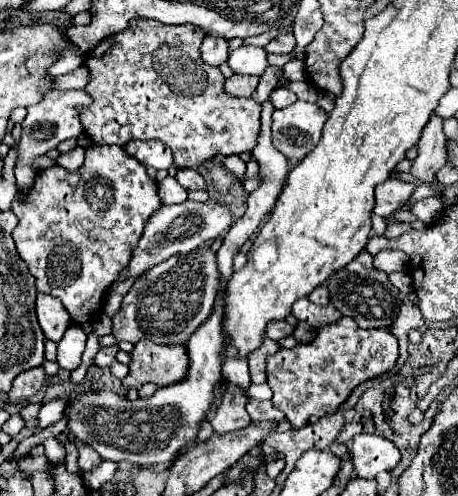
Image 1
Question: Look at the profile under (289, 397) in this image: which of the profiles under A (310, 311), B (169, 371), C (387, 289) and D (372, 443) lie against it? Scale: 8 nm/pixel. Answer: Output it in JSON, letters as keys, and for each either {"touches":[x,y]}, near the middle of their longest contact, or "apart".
{"A":{"touches":[331,323]},"B":"apart","C":{"touches":[362,327]},"D":"apart"}

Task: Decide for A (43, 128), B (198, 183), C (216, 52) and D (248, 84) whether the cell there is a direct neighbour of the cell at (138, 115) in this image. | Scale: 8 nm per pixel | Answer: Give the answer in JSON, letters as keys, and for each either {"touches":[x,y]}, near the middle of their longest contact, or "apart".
{"A":{"touches":[84,106]},"B":{"touches":[187,167]},"C":{"touches":[201,56]},"D":{"touches":[232,95]}}

